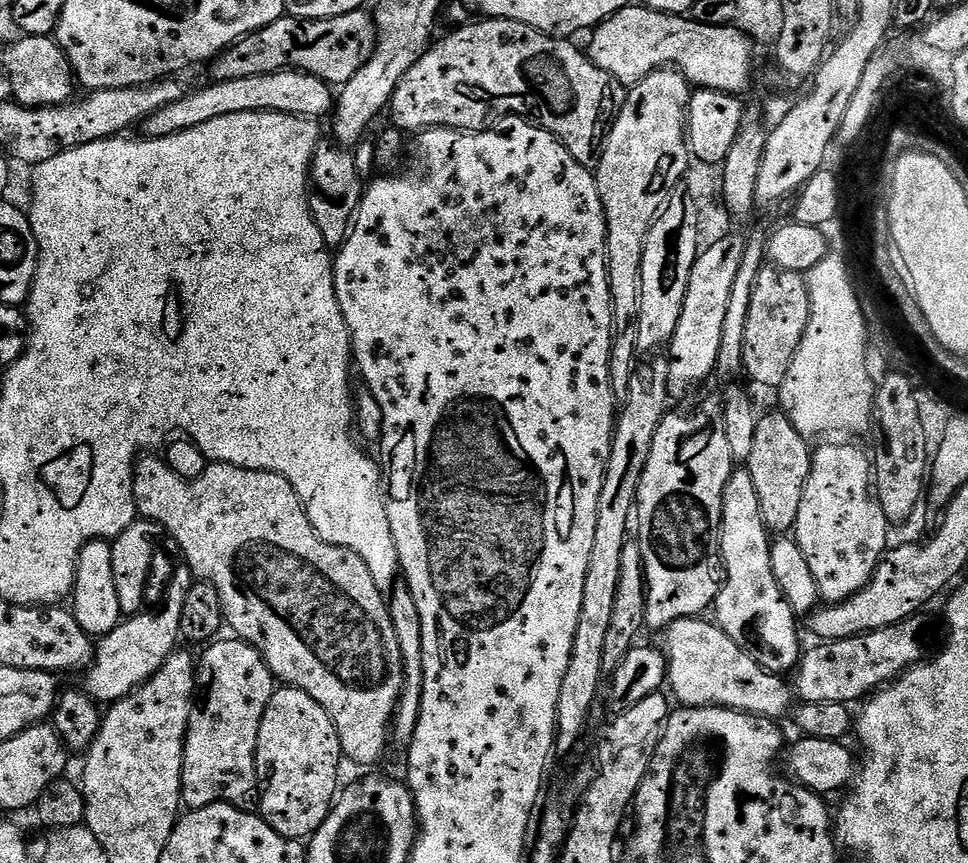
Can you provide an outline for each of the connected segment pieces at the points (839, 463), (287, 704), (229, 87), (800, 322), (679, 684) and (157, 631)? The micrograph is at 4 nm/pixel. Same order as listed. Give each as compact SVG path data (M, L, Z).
M824 444L813 451L810 478L806 478L806 490L802 490L802 506L798 506L794 539L806 557L810 574L814 574L814 582L818 582L821 601L828 604L841 604L867 586L868 579L890 547L890 521L870 491L873 472L869 453L867 456L856 444Z
M287 686L277 687L276 693L270 698L270 706L266 706L266 710L262 714L262 726L258 730L258 746L256 747L256 779L258 781L258 804L260 800L259 815L264 817L264 821L274 829L278 834L282 834L288 840L307 841L322 826L322 822L326 822L328 811L338 795L338 787L336 783L340 780L340 764L342 765L342 753L340 751L340 743L338 742L338 730L334 730L334 722L330 718L330 714L326 714L326 710L322 710L322 706L318 706L318 702L314 702L314 698L310 698L310 694L306 694L297 688Z
M299 70L283 72L267 72L261 76L250 78L230 78L208 82L205 88L197 92L187 91L178 102L170 102L170 106L162 106L162 110L154 110L143 120L143 135L147 139L166 138L170 134L182 134L182 130L194 130L194 126L202 126L202 122L210 122L213 118L223 118L225 114L246 114L247 112L281 112L291 116L307 116L309 118L327 117L334 108L333 89L324 80Z
M765 266L758 274L754 296L750 298L750 314L746 318L744 334L744 372L746 376L764 388L779 389L780 384L786 382L790 362L794 362L794 354L798 350L798 342L802 342L802 334L806 334L809 316L810 298L807 279L799 272L784 272L781 268Z
M693 618L679 620L668 628L663 629L664 644L662 651L664 659L668 662L667 687L672 687L670 696L677 705L686 708L733 708L735 712L751 712L754 716L763 716L766 720L779 721L779 716L784 716L793 711L794 692L783 675L767 672L742 646L736 645L734 638L727 636L720 625L708 618Z
M186 566L172 576L168 589L164 592L164 601L160 608L153 612L141 610L135 616L121 619L120 624L110 634L99 637L94 648L94 655L90 667L87 669L88 685L86 691L93 700L104 706L111 706L117 700L126 698L136 688L141 688L151 676L158 674L158 670L177 651L182 637L182 602L186 602L186 594L191 590L194 577Z

